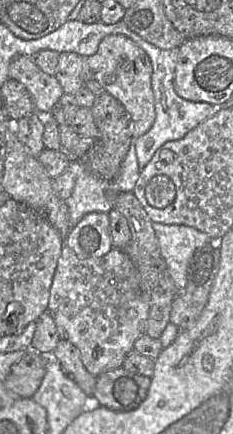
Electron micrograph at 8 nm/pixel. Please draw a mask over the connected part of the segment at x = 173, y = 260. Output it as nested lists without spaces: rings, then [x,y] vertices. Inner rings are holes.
[[[152,222],[152,227],[168,274],[179,292],[186,286],[188,269],[196,249],[211,243],[213,238],[186,225]]]

